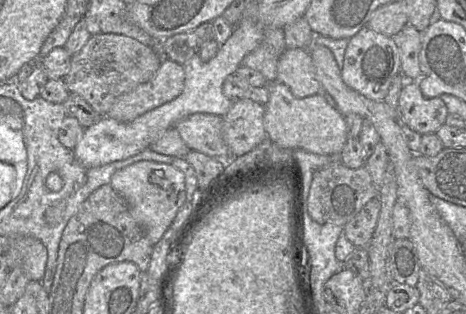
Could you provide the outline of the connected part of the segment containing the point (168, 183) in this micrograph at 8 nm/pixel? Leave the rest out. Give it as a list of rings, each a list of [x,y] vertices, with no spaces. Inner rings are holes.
[[[139,161],[116,171],[109,184],[126,199],[132,216],[144,228],[152,245],[162,238],[187,201],[185,176],[172,164]]]

